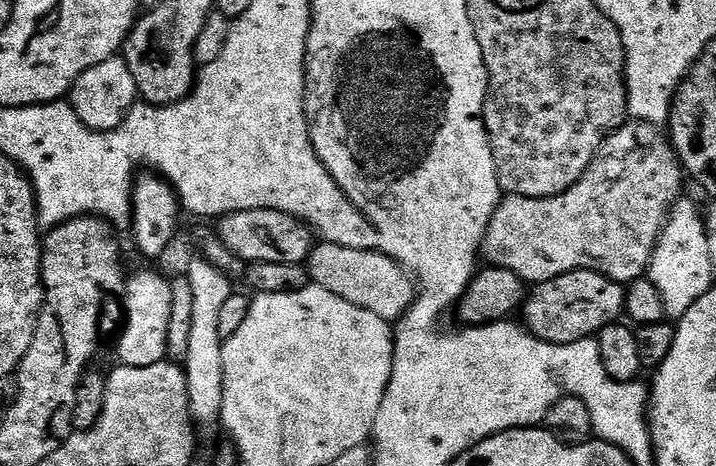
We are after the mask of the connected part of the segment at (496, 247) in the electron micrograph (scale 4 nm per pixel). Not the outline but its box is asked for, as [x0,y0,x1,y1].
[483,122,686,286]

